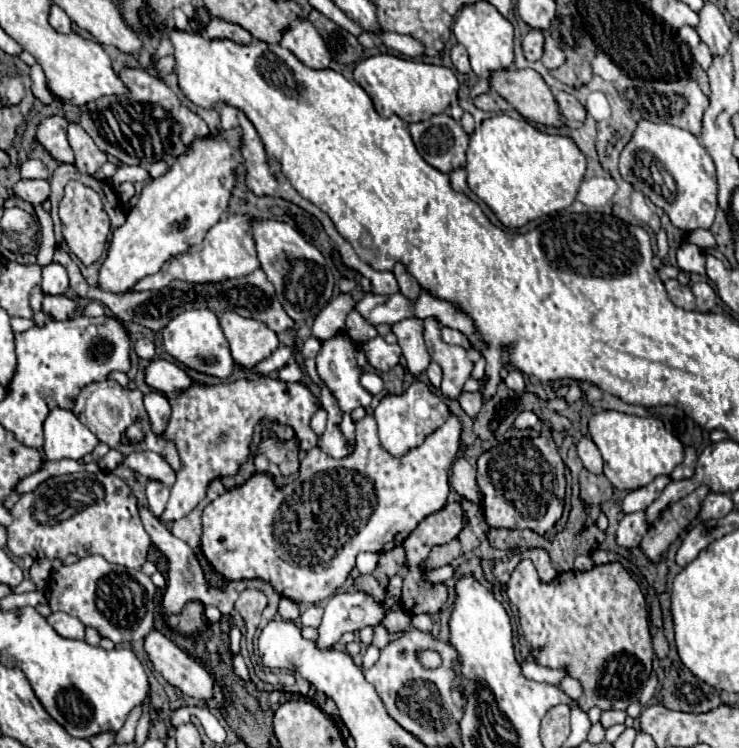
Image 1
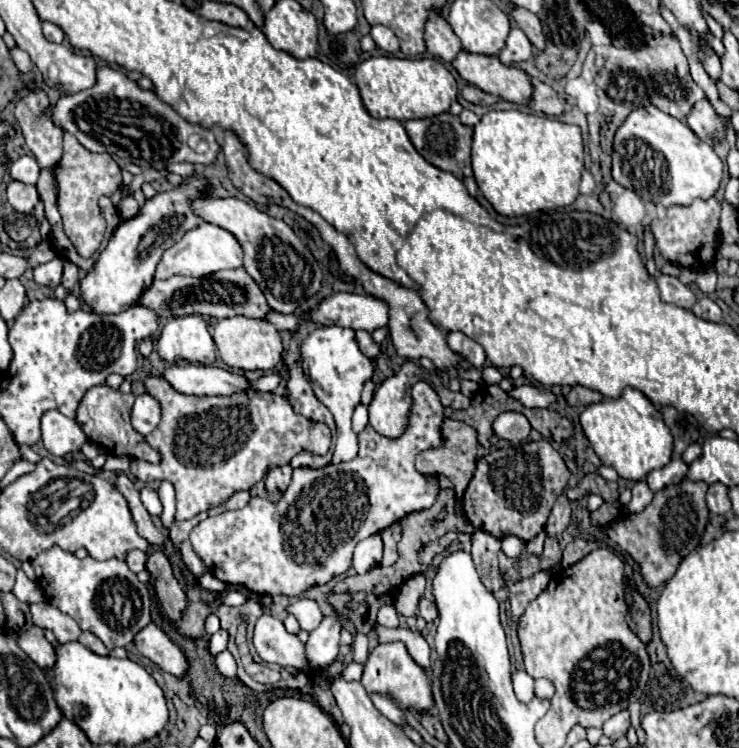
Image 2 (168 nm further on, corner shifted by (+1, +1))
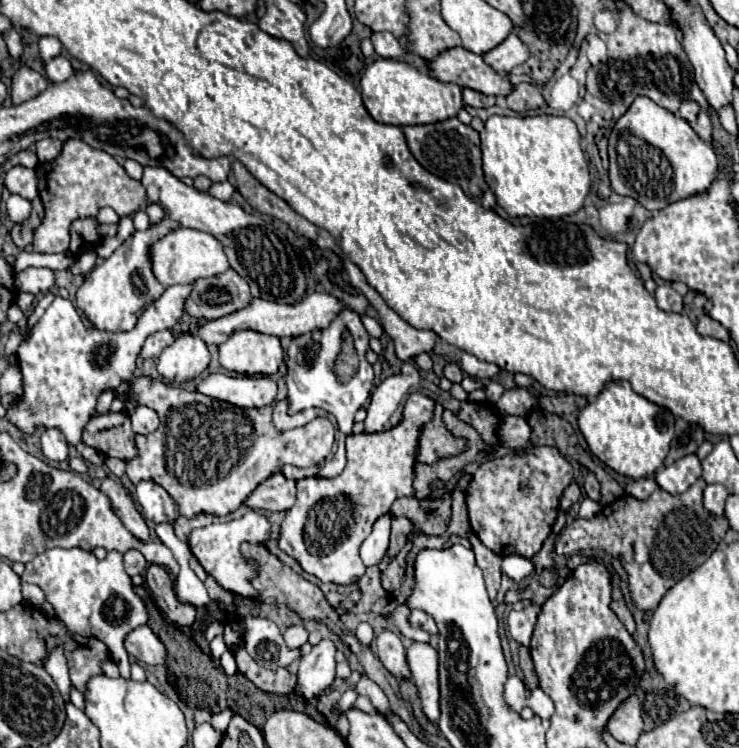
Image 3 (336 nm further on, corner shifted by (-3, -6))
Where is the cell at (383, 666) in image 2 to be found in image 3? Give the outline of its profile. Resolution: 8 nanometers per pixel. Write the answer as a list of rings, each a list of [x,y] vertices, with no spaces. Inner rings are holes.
[[[382,630],[376,638],[376,648],[380,662],[386,666],[388,672],[392,672],[392,676],[396,676],[398,680],[410,676],[410,668],[406,662],[406,652],[400,642],[400,636],[396,636],[390,630]]]

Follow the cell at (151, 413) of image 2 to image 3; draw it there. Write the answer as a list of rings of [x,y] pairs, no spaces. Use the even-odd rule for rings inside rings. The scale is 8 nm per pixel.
[[[138,406],[136,412],[130,416],[130,420],[132,420],[132,430],[136,434],[152,434],[160,424],[156,412],[148,406]]]

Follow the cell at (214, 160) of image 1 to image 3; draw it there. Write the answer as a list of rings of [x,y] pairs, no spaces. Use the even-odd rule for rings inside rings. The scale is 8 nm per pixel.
[[[166,216],[158,226],[150,226],[144,232],[136,232],[128,242],[122,242],[110,258],[106,258],[100,266],[96,264],[92,272],[84,276],[84,284],[76,292],[76,302],[94,328],[106,332],[132,330],[140,314],[162,296],[164,286],[154,278],[150,266],[150,244],[160,240],[174,228],[178,228],[178,224]]]

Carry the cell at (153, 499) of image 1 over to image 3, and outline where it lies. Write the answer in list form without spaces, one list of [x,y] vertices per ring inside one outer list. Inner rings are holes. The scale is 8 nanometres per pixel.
[[[144,480],[136,486],[136,500],[142,508],[142,514],[154,522],[154,524],[160,524],[160,522],[168,522],[168,524],[174,524],[176,520],[176,506],[174,506],[174,500],[172,496],[160,488],[158,484],[152,484],[150,480]]]

